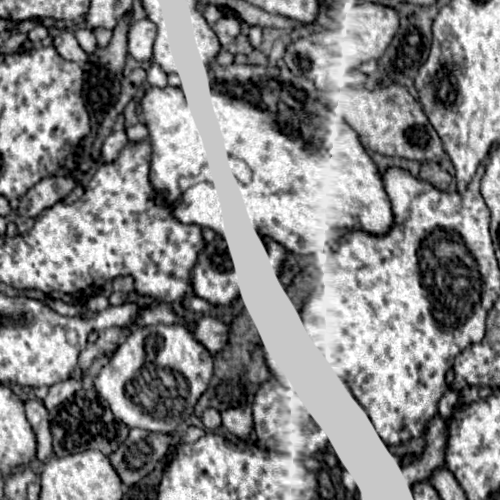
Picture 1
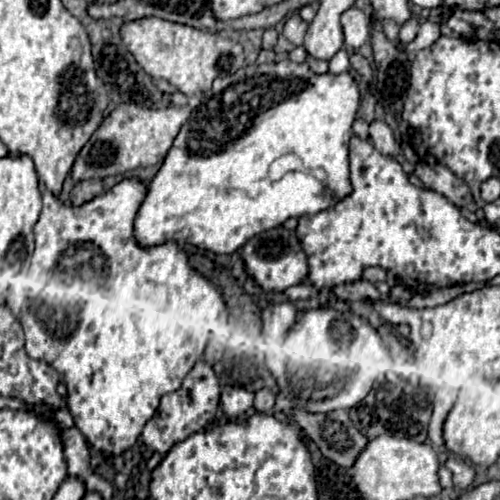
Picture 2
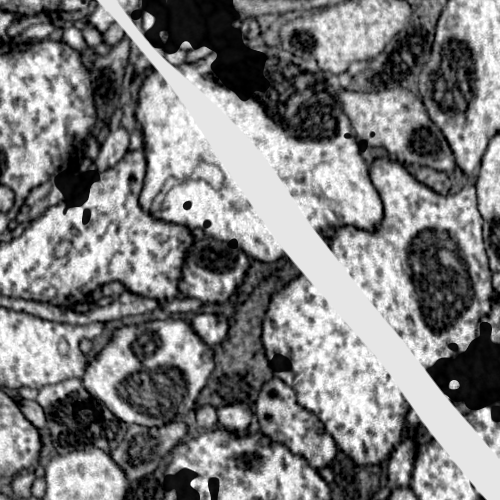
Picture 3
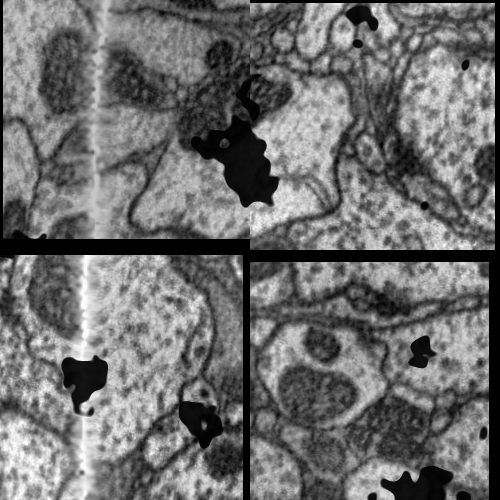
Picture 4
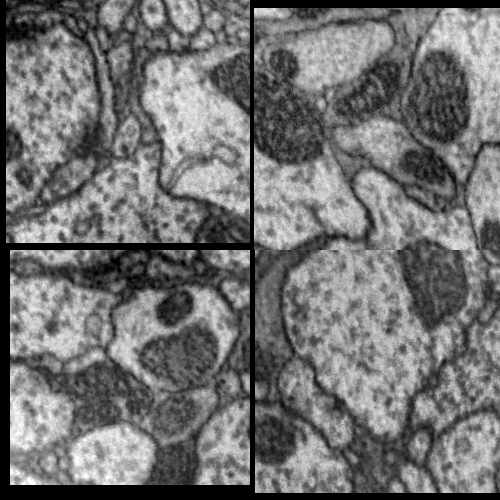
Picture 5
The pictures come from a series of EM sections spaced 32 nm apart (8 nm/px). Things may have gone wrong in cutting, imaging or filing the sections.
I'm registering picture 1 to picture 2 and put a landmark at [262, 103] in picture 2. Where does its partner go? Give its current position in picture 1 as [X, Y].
[259, 103]

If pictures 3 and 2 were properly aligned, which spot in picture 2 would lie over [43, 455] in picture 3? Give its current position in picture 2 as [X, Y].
[438, 444]

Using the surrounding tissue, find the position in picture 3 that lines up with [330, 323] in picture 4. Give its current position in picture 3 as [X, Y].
[137, 320]

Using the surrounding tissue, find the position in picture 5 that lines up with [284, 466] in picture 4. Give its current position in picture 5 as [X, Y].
[213, 430]

